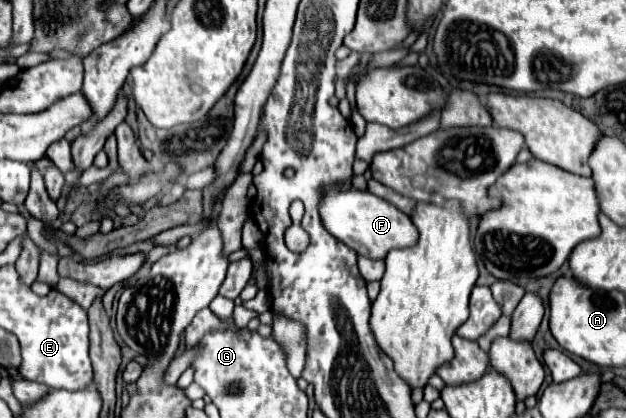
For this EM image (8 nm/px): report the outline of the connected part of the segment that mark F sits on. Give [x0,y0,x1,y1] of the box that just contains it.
[321,189,419,259]

